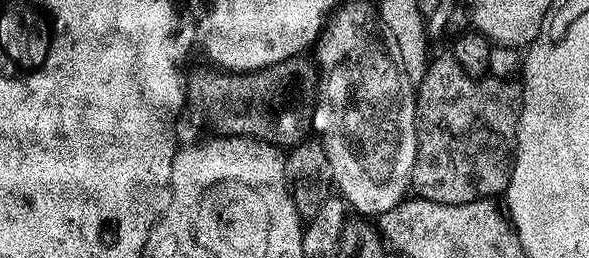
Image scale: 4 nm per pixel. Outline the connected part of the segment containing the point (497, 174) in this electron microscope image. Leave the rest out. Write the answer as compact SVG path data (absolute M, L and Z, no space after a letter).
M453 55L429 61L424 83L430 88L446 88L446 96L430 96L420 104L418 118L418 161L414 164L412 188L419 197L440 204L460 204L498 198L510 185L518 143L518 119L522 116L524 88L514 78L492 75L473 76L454 60Z

